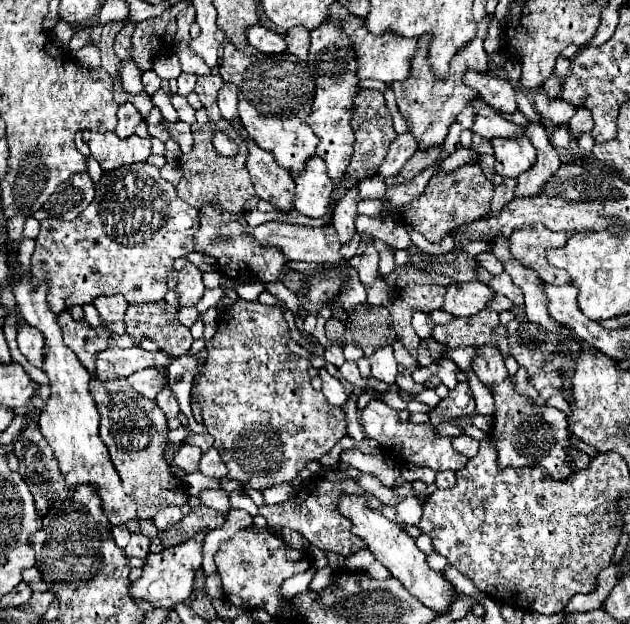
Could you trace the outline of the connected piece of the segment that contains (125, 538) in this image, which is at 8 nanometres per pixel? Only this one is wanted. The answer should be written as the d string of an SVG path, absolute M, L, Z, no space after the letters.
M119 525L119 527L111 527L111 533L113 533L113 539L115 539L117 547L125 547L125 545L129 543L129 537L131 537L131 533L129 533L127 525Z

